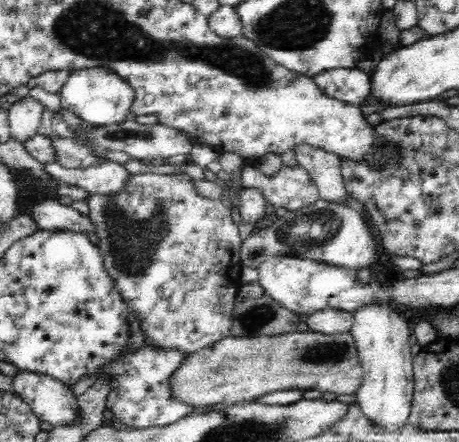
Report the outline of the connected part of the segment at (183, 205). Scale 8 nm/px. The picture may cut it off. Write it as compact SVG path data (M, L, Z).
M153 172L129 173L123 192L105 198L89 193L84 200L99 238L96 245L104 257L105 270L125 297L136 327L145 333L144 344L179 348L190 355L230 335L243 266L239 258L242 245L239 227L231 219L227 205L197 193L196 181L187 174Z

